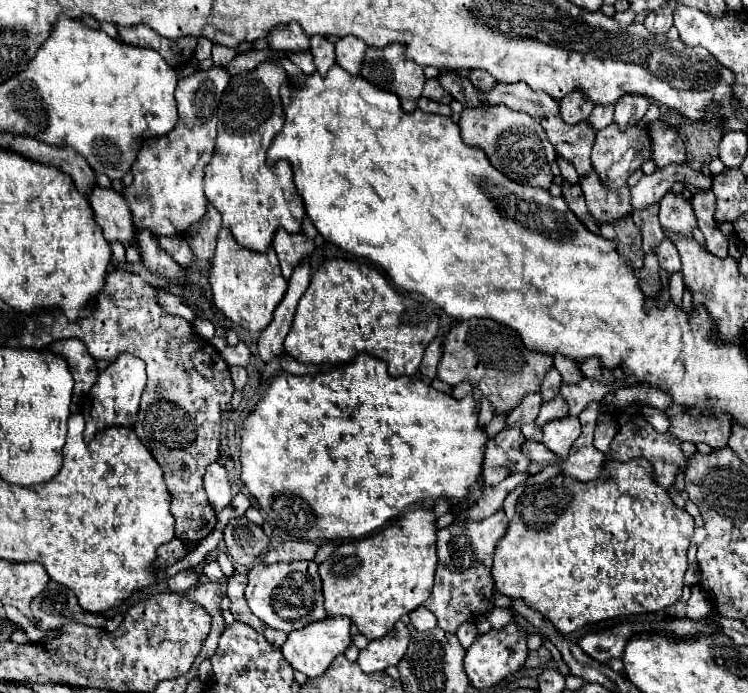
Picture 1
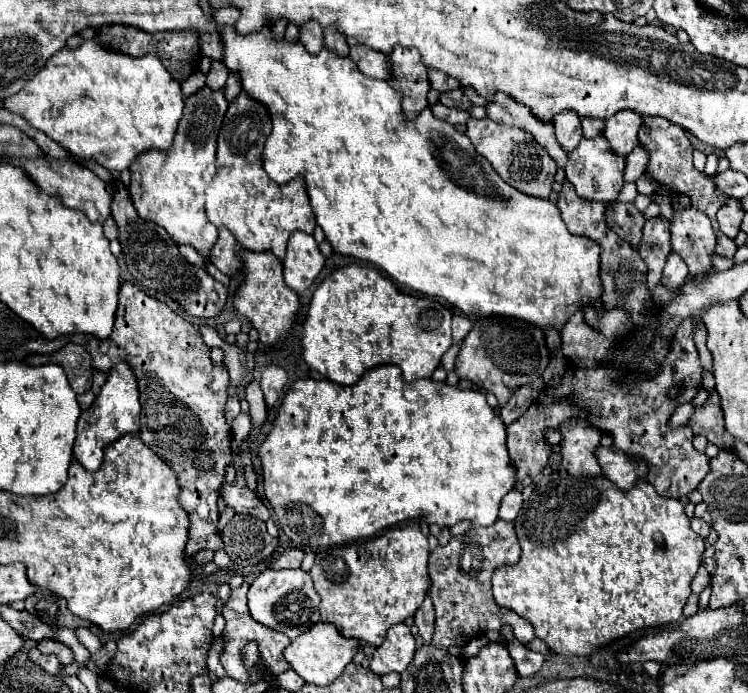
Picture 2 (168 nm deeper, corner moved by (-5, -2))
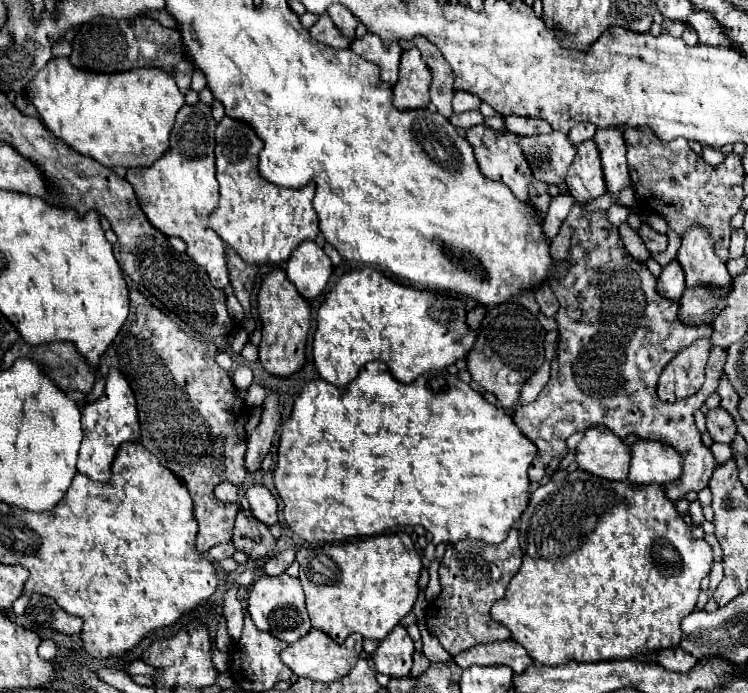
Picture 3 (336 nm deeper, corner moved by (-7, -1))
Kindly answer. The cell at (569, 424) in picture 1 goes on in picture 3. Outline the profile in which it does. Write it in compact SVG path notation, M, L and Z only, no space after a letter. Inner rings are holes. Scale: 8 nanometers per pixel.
M588 428L576 454L578 468L606 480L628 480L630 450L608 428Z

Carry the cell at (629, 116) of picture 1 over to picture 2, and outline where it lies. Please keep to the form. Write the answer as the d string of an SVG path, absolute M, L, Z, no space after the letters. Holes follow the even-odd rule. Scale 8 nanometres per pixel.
M618 111L614 117L606 119L604 135L610 139L614 153L628 155L638 143L638 131L642 125L642 115L632 111Z

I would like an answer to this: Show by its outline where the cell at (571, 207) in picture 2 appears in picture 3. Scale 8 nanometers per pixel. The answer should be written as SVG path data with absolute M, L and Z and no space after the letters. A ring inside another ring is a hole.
M576 204L572 208L572 212L568 214L568 218L564 220L564 224L560 226L558 236L552 240L550 256L552 256L554 264L568 262L566 276L550 278L550 288L560 302L560 308L554 314L554 320L560 326L558 328L558 332L560 332L558 356L556 356L556 360L552 360L552 374L550 374L550 380L544 386L542 394L530 404L516 406L514 414L512 414L516 426L538 446L538 460L532 462L530 472L528 472L530 480L532 482L542 480L548 464L554 458L564 458L568 454L566 440L574 432L588 430L590 426L606 426L612 432L616 432L616 436L636 434L644 440L656 440L656 442L670 444L672 448L676 448L680 452L682 476L680 476L680 480L664 486L666 496L670 500L678 500L690 490L698 492L698 490L706 488L708 480L714 472L716 460L714 460L710 448L706 448L700 440L700 432L694 424L694 412L696 412L696 408L700 408L706 402L706 398L710 394L714 394L718 390L726 350L722 350L718 346L712 348L708 364L706 364L706 382L702 384L700 392L696 392L694 396L690 396L678 404L662 402L656 394L656 382L658 382L658 376L660 376L660 370L664 368L664 364L668 364L668 360L672 360L672 356L676 356L676 352L680 352L694 340L710 336L712 326L708 326L708 324L684 326L678 320L678 314L676 314L678 302L662 298L656 292L656 278L652 276L650 270L646 270L646 264L640 264L638 260L628 256L628 252L620 240L618 228L606 220L606 212L584 214L582 204Z

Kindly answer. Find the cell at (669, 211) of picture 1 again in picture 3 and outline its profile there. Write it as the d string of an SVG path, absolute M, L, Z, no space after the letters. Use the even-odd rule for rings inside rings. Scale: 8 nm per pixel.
M688 228L676 256L686 274L686 286L708 286L714 290L730 290L732 278L726 264L712 252L712 240L704 228Z

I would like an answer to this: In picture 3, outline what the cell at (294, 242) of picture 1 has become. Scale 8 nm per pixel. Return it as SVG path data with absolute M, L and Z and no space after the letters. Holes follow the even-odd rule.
M306 240L296 252L292 252L286 264L286 276L306 300L314 300L324 292L332 268L334 266L324 250L316 246L316 242Z

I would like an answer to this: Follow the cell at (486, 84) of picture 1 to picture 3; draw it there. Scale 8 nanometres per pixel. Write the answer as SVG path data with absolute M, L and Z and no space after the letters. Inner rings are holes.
M510 116L506 120L508 130L510 132L516 132L516 134L536 134L534 122L536 122L534 118L518 118L518 116Z

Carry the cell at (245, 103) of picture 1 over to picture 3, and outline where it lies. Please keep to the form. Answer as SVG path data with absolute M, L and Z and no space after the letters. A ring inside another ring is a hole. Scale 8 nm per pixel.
M224 116L216 128L214 150L220 202L208 218L208 228L248 264L282 264L300 242L314 240L318 234L318 216L312 208L316 186L310 182L304 188L292 190L266 182L258 174L260 150L262 142L248 124Z

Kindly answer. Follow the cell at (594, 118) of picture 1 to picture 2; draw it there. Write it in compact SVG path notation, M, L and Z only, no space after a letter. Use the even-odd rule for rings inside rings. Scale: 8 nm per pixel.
M582 119L582 129L584 129L584 137L598 137L604 131L604 121L602 119Z

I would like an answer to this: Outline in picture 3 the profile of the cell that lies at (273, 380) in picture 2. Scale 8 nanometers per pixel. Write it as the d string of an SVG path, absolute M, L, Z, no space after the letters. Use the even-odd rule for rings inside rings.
M270 394L264 402L264 412L262 412L262 420L258 428L248 436L248 452L244 456L244 466L248 474L260 472L262 458L270 452L270 444L272 444L278 422L280 422L278 394Z

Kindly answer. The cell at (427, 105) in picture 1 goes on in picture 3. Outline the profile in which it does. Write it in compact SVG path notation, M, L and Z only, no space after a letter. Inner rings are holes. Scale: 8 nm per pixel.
M464 112L464 114L452 114L450 116L450 122L456 126L456 128L462 128L462 130L468 130L476 124L484 124L484 116L480 112Z

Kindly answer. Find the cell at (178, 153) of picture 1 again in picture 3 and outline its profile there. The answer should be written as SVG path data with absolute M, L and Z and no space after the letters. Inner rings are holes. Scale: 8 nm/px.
M202 102L182 106L170 134L170 148L150 168L130 168L126 180L132 184L138 202L154 228L166 236L180 236L186 242L186 254L202 266L214 288L224 288L228 280L226 246L206 226L219 201L219 184L214 168L214 130L212 110Z

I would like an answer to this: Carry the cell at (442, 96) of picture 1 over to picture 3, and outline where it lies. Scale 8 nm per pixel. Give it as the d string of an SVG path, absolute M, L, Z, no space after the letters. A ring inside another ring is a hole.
M456 92L454 100L452 100L452 106L454 106L456 114L468 112L468 110L478 110L480 104L482 104L482 100L478 96L468 94L468 92Z

